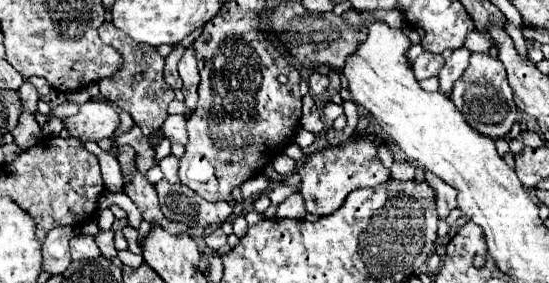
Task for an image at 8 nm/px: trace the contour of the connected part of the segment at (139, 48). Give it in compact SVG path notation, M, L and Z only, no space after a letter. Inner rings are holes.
M118 37L114 41L116 51L122 55L124 65L106 79L100 79L100 93L118 103L118 107L122 107L124 111L128 111L132 115L132 119L136 121L136 125L142 129L144 135L150 135L154 131L158 131L164 123L164 119L168 117L168 103L174 99L174 91L164 83L162 77L162 69L164 69L164 57L156 51L156 47L152 45L144 45L144 43L132 43L128 37Z

